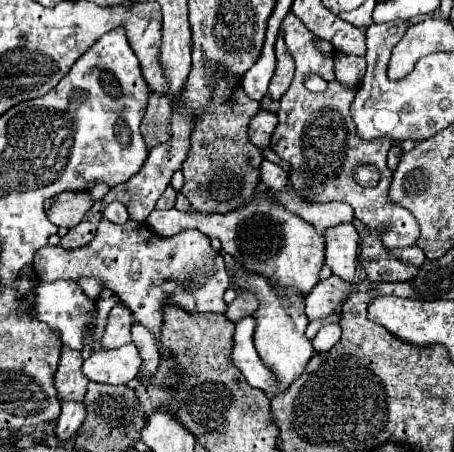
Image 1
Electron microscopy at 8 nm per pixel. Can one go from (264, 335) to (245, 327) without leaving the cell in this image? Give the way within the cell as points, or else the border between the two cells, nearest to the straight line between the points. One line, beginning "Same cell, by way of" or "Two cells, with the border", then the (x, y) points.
Two cells, with the border (253, 316), (257, 321), (253, 336), (255, 348), (264, 360), (264, 363), (275, 374), (277, 380), (277, 390), (275, 390), (274, 395)

